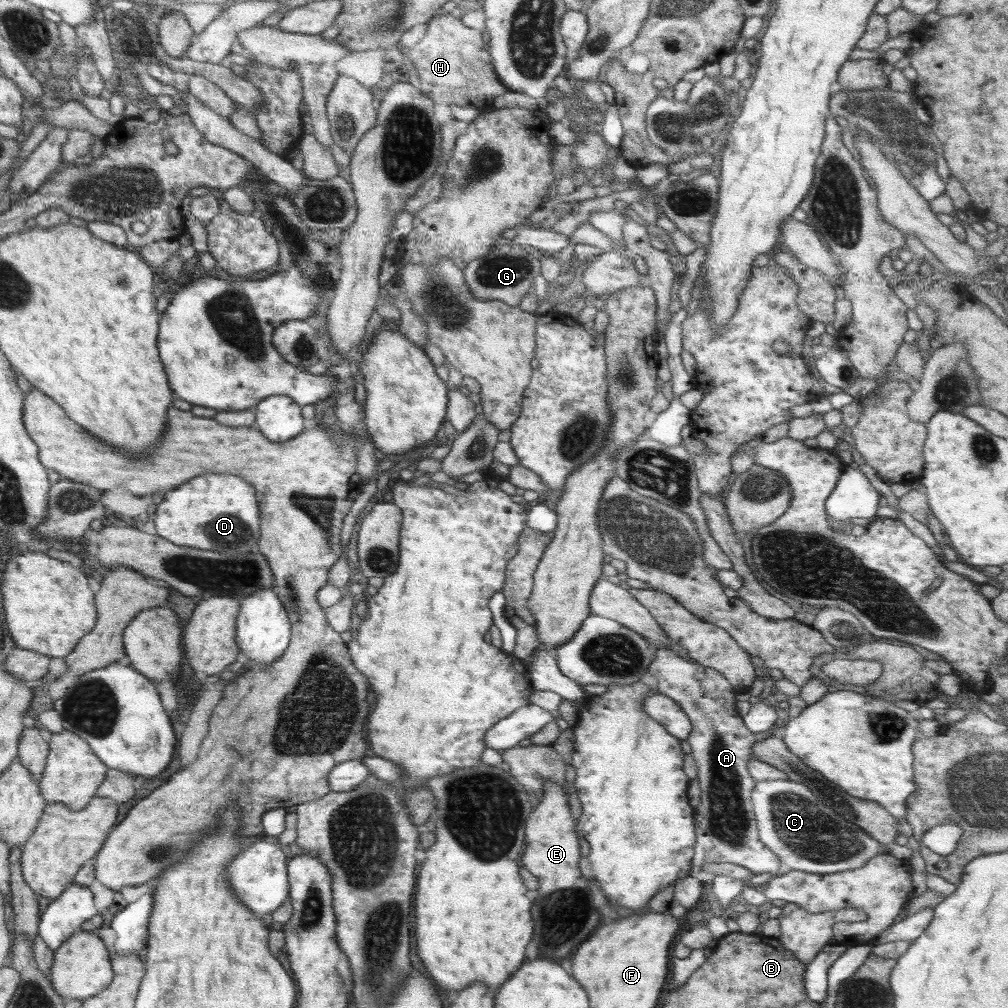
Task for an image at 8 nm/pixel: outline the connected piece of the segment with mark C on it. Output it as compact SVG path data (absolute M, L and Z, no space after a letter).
M789 778L756 781L751 801L757 820L759 839L781 860L785 870L796 870L812 874L834 874L864 866L876 855L886 852L886 846L860 827L848 822L828 805L825 805L804 783L792 782Z

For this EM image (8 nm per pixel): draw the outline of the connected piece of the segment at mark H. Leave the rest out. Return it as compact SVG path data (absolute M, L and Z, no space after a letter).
M452 12L430 20L422 40L412 49L406 49L405 54L405 69L407 65L412 65L418 70L418 78L420 78L420 86L422 86L420 90L428 95L434 104L457 104L463 107L473 106L482 110L492 107L496 96L502 96L509 91L494 72L490 62L489 43L482 39L482 32L466 26Z

